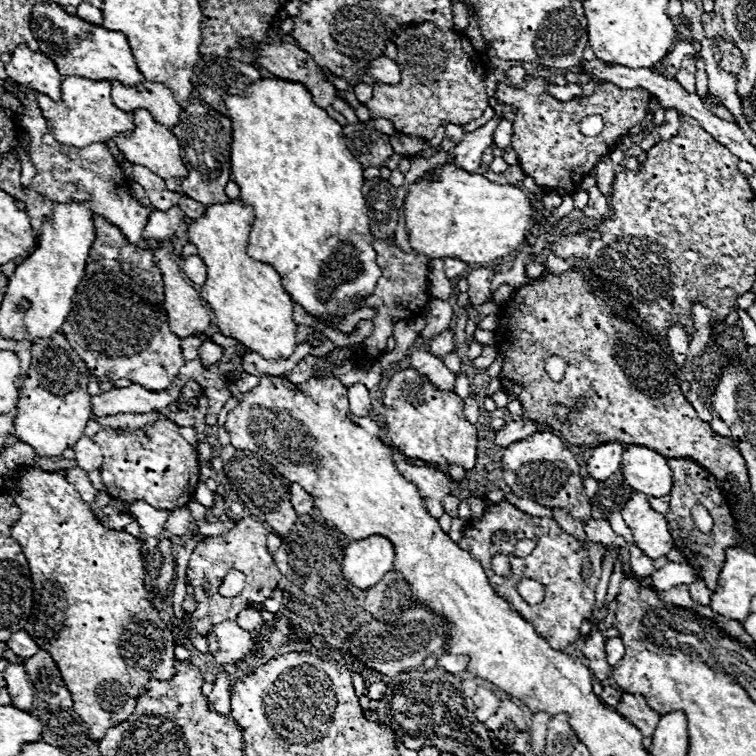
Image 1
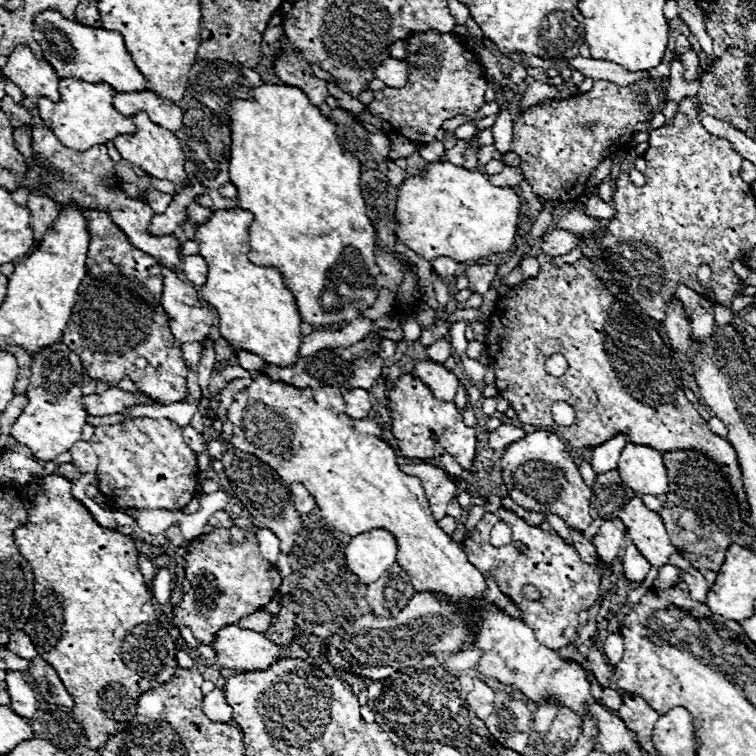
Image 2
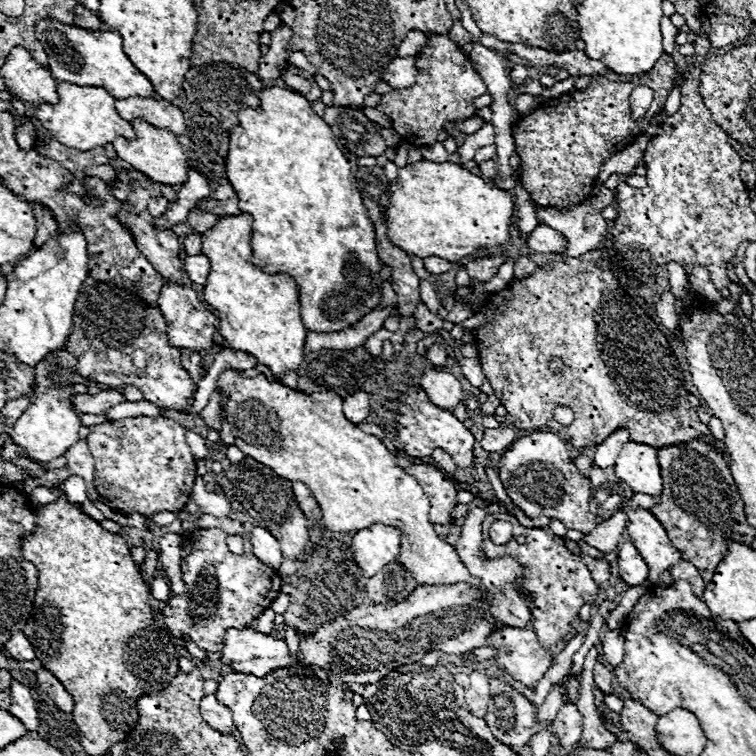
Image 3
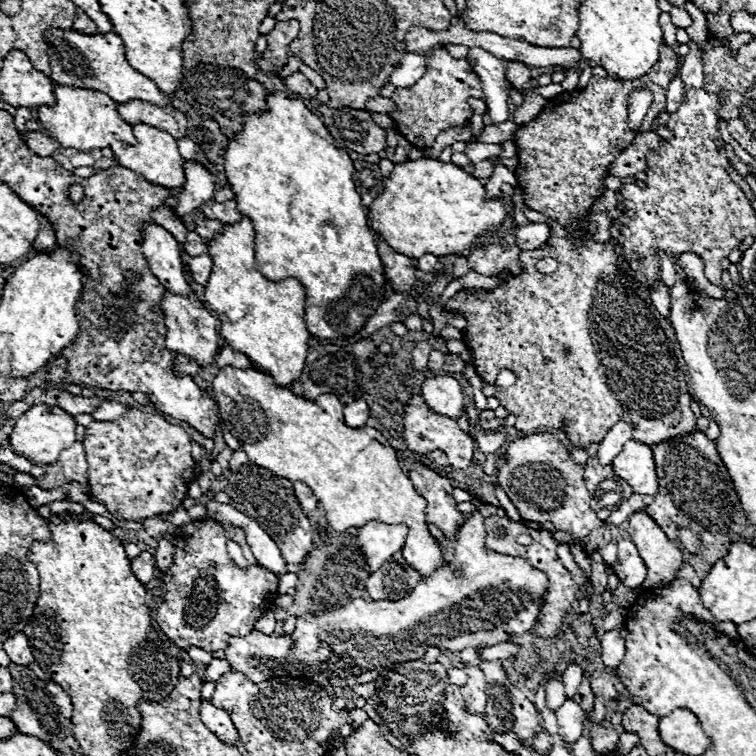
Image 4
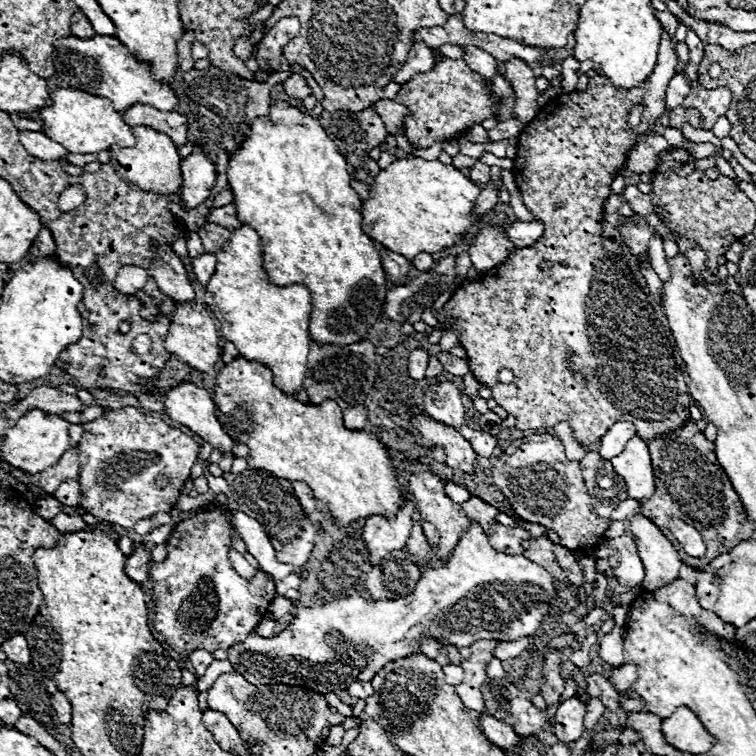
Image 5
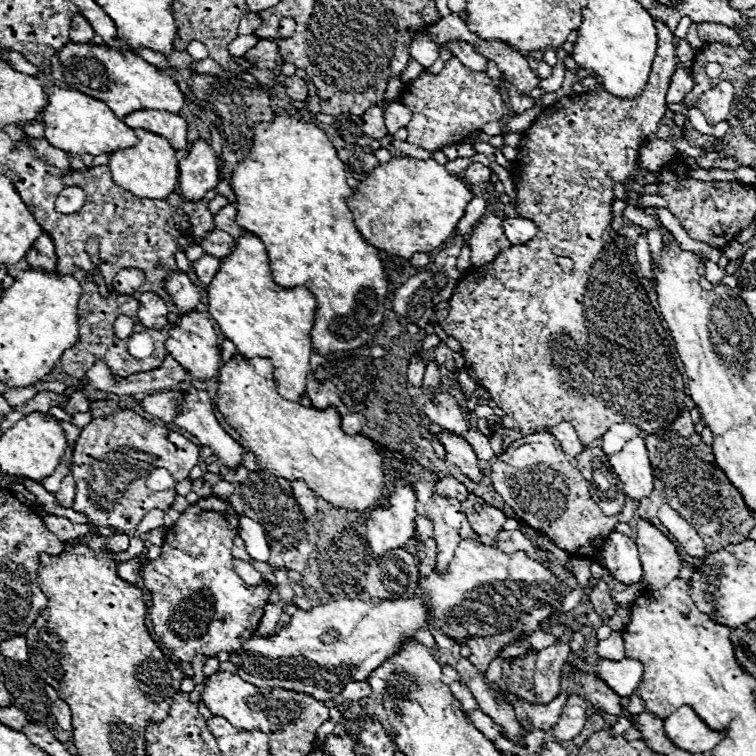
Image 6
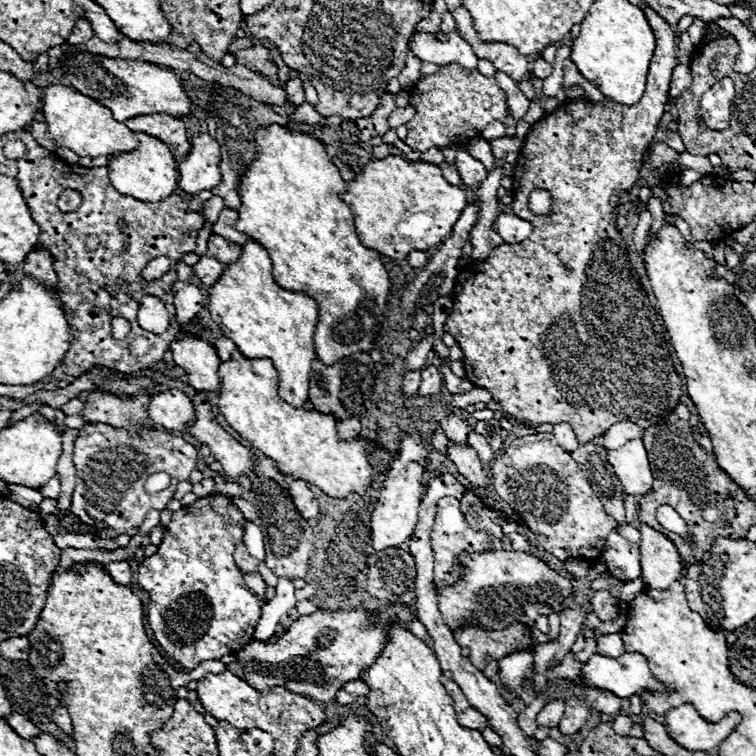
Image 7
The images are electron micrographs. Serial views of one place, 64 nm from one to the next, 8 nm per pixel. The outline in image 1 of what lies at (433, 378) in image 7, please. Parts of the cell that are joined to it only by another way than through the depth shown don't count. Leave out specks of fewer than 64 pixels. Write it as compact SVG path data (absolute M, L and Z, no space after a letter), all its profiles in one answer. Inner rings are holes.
M446 328L444 332L440 332L434 340L430 340L430 348L434 350L436 356L444 358L448 352L452 352L456 346L456 340L454 340L454 334L452 334L452 328Z

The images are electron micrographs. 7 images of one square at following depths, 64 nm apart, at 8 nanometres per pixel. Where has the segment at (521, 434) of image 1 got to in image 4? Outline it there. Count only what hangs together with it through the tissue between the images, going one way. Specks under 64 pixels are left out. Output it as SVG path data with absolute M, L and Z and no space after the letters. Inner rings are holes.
M482 430L474 436L480 452L484 454L494 454L498 452L504 444L506 444L506 432L498 432L498 430Z

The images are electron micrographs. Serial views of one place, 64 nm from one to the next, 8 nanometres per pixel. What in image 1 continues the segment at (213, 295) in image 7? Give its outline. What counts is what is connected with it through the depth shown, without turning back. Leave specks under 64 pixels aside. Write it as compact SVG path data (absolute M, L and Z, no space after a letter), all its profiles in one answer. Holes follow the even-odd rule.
M240 200L226 204L210 204L200 218L194 218L186 230L186 238L190 244L198 248L198 256L202 256L208 278L204 286L200 286L200 296L206 300L214 312L214 322L224 336L230 336L244 344L250 352L260 354L266 360L288 358L296 350L296 324L292 320L292 296L282 288L280 274L264 262L258 262L246 254L248 248L248 232L254 222L254 210Z

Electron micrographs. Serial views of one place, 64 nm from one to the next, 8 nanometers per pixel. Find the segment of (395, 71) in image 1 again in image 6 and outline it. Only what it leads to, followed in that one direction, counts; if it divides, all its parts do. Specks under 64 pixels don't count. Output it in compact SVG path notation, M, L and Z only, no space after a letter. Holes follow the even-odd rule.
M418 34L410 46L410 58L416 60L422 68L428 68L438 60L440 48L442 48L440 44L434 44L424 34Z

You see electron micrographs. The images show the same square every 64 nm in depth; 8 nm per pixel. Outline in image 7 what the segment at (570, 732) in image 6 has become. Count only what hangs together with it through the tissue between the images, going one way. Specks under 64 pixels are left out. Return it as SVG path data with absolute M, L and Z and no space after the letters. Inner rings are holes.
M568 698L566 700L566 710L564 716L558 724L558 730L562 736L572 736L576 732L580 732L590 716L590 706L578 698Z

